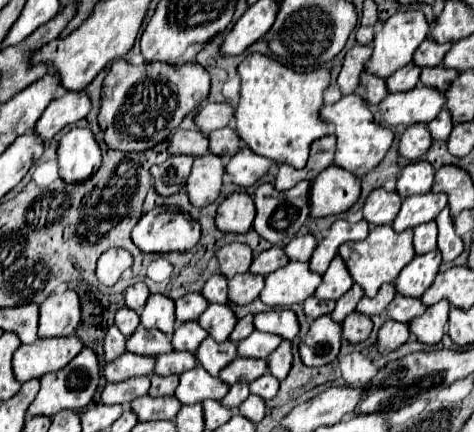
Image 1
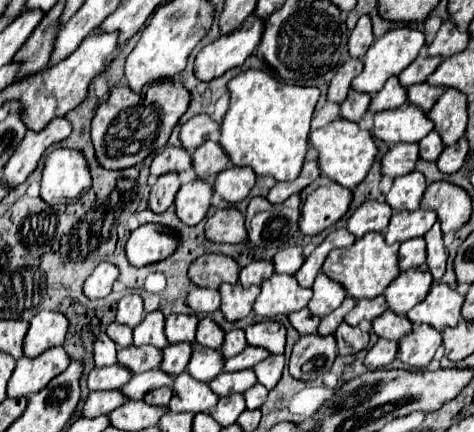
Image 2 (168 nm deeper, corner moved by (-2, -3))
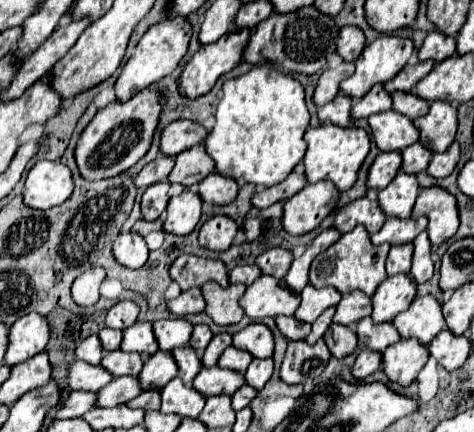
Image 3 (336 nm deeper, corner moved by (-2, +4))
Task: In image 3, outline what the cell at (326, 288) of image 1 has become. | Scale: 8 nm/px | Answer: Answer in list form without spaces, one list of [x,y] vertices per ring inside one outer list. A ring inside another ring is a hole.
[[[307,285],[299,293],[301,305],[297,307],[297,311],[295,311],[293,317],[297,321],[301,321],[301,323],[313,323],[325,309],[335,307],[339,303],[339,297],[341,297],[341,293],[337,289],[331,289],[331,287],[315,289],[315,287]]]

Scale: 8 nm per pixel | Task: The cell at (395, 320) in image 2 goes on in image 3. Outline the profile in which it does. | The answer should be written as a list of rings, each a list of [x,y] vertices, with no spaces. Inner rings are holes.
[[[371,317],[359,321],[355,327],[355,333],[359,337],[361,349],[369,349],[369,351],[377,351],[377,353],[381,353],[383,349],[387,349],[389,345],[399,341],[399,333],[395,333],[395,327],[391,323],[373,325]]]

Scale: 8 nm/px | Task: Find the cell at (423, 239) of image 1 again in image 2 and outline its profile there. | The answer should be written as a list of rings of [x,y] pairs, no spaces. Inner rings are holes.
[[[411,238],[405,240],[399,248],[399,266],[401,270],[409,270],[409,268],[417,268],[427,260],[427,244],[421,238]]]

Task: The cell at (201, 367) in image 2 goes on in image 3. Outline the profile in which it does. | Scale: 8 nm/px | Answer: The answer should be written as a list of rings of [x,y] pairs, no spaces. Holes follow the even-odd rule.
[[[179,347],[179,349],[173,349],[171,351],[177,367],[179,367],[179,377],[183,381],[183,385],[191,385],[191,381],[195,379],[195,375],[201,371],[203,365],[199,365],[199,355],[195,353],[195,349],[191,347]]]

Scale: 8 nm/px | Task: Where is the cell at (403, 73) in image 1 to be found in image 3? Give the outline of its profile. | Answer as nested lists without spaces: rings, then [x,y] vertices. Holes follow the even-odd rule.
[[[375,85],[365,97],[353,101],[351,119],[363,119],[373,113],[381,113],[381,111],[389,111],[389,109],[391,109],[389,93],[383,89],[383,85]]]

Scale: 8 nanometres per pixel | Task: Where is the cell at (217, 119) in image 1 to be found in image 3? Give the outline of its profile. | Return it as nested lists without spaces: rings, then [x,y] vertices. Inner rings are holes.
[[[179,119],[179,121],[169,123],[161,131],[159,149],[167,157],[177,157],[181,151],[185,151],[185,149],[193,147],[195,143],[199,143],[205,135],[207,135],[207,131],[201,129],[197,123]]]

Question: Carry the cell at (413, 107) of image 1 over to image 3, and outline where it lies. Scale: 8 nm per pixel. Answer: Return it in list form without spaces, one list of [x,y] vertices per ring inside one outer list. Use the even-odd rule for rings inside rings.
[[[395,111],[375,113],[369,119],[369,127],[379,151],[403,151],[419,141],[419,131],[407,117],[399,117]]]

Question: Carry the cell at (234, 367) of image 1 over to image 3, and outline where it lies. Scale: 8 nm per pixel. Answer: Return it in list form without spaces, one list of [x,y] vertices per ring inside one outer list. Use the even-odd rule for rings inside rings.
[[[211,367],[211,369],[201,369],[199,375],[193,381],[193,387],[197,393],[203,397],[211,395],[233,395],[241,385],[243,385],[243,375],[241,373],[231,373],[227,369]]]

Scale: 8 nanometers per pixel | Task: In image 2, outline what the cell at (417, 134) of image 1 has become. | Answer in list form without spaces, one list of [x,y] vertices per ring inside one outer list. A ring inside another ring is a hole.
[[[395,144],[381,160],[381,170],[385,176],[397,178],[411,170],[415,170],[415,164],[419,160],[419,144]]]

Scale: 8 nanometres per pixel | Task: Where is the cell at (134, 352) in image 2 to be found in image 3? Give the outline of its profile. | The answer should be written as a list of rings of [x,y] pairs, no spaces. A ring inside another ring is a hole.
[[[117,349],[117,351],[105,353],[99,365],[105,371],[109,371],[113,377],[135,375],[143,367],[143,357],[139,357],[139,353],[123,353]]]

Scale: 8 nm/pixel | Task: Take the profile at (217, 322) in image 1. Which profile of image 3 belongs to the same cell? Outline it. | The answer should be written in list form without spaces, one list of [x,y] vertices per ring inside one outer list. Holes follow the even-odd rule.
[[[195,325],[195,327],[193,327],[193,335],[191,335],[191,339],[189,339],[189,347],[193,347],[193,349],[201,355],[203,349],[209,345],[211,337],[213,337],[213,333],[209,331],[207,325]]]

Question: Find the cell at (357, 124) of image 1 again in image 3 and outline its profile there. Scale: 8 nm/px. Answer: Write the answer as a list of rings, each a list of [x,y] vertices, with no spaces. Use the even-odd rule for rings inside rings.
[[[321,125],[315,129],[307,129],[305,133],[307,153],[303,157],[305,177],[309,183],[317,183],[321,179],[329,179],[343,193],[353,187],[357,181],[357,171],[369,153],[369,135],[357,127],[337,127],[337,125]]]

